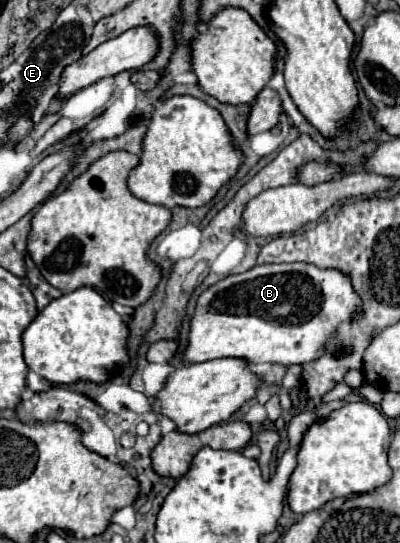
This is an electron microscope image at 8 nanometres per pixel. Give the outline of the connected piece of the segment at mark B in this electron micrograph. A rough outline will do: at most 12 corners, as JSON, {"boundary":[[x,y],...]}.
{"boundary":[[254,266],[200,294],[184,362],[312,362],[358,310],[338,270]]}

